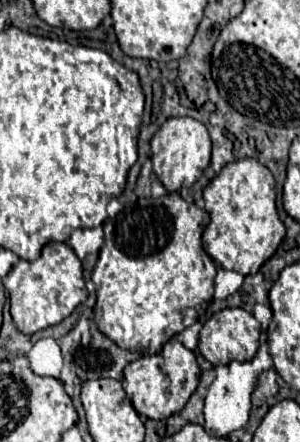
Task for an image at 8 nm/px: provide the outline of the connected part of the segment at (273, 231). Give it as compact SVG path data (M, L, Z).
M254 159L232 161L206 185L204 201L206 211L210 213L210 223L202 235L206 253L224 269L242 275L256 273L284 239L284 223L276 211L276 191L270 169Z

